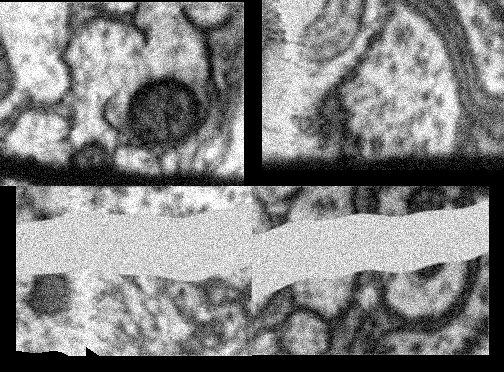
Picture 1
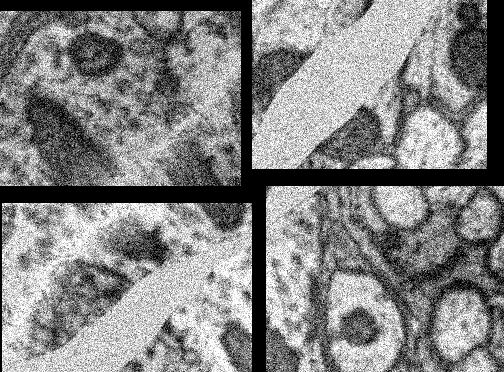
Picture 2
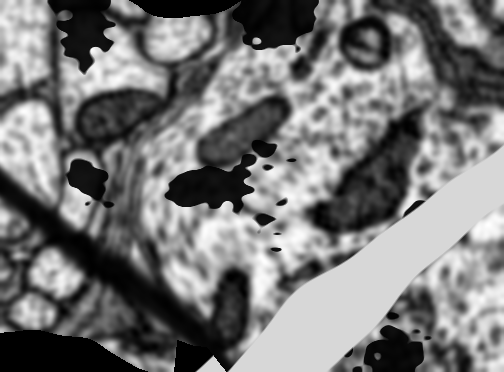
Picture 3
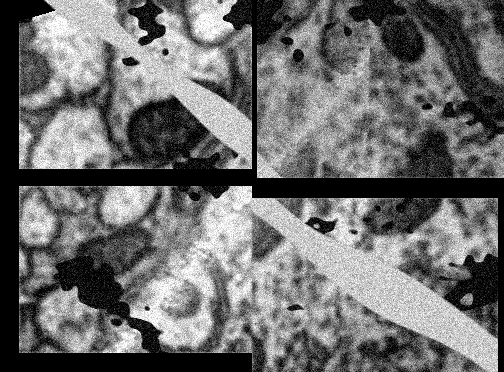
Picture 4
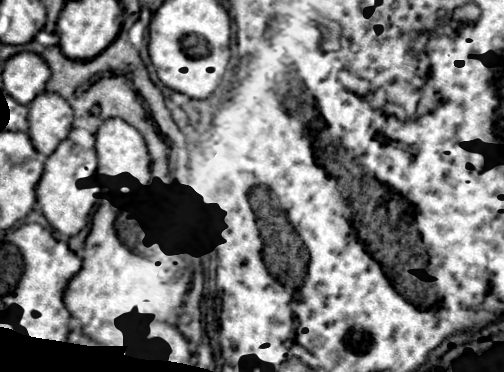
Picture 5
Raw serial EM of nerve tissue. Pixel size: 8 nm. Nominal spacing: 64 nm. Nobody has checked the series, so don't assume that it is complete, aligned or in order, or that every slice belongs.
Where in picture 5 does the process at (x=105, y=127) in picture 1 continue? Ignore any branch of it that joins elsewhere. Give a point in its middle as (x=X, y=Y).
(x=68, y=191)

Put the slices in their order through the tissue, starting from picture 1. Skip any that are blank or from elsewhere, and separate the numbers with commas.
1, 4, 3, 2, 5

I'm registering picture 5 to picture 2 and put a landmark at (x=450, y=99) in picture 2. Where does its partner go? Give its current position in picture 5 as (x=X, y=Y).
(x=37, y=236)

